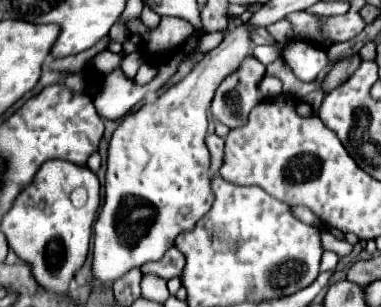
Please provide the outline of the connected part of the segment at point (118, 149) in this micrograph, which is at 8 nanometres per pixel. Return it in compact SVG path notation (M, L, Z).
M230 28L228 34L224 36L224 40L222 40L212 52L208 52L208 54L204 56L204 60L198 62L198 64L194 66L194 70L192 70L186 78L182 78L178 84L170 86L170 88L168 88L162 96L158 96L154 102L146 102L146 104L142 104L136 112L130 112L128 116L122 118L122 122L120 122L120 126L116 128L116 132L114 132L114 136L112 136L112 140L110 140L110 146L108 146L106 184L104 184L106 196L104 196L102 212L100 212L100 216L98 216L96 224L94 224L94 238L96 238L96 240L94 240L94 266L92 266L92 270L94 270L94 276L96 276L98 280L102 280L102 282L114 282L114 280L118 280L120 276L124 276L124 274L126 274L130 268L134 268L134 266L142 266L144 262L150 262L150 260L160 260L160 258L164 256L164 252L174 244L174 238L176 238L182 230L194 228L194 224L210 210L214 196L212 196L212 190L210 190L210 176L208 176L208 172L206 172L208 166L210 166L210 152L208 152L208 148L206 148L206 144L204 144L206 128L208 128L206 108L208 108L208 104L210 104L210 100L212 100L218 84L222 82L222 78L224 78L226 74L230 74L230 72L238 66L238 62L240 62L244 56L248 56L248 54L252 54L252 50L250 50L250 38L248 38L246 28L236 28L236 30Z

